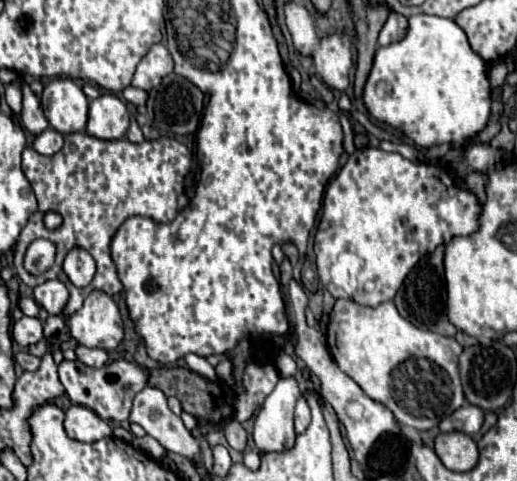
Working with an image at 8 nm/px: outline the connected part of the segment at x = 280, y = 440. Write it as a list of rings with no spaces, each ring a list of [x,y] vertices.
[[[293,376],[281,378],[275,390],[265,398],[257,418],[253,438],[263,452],[281,452],[295,442],[293,410],[301,396],[297,380]]]

